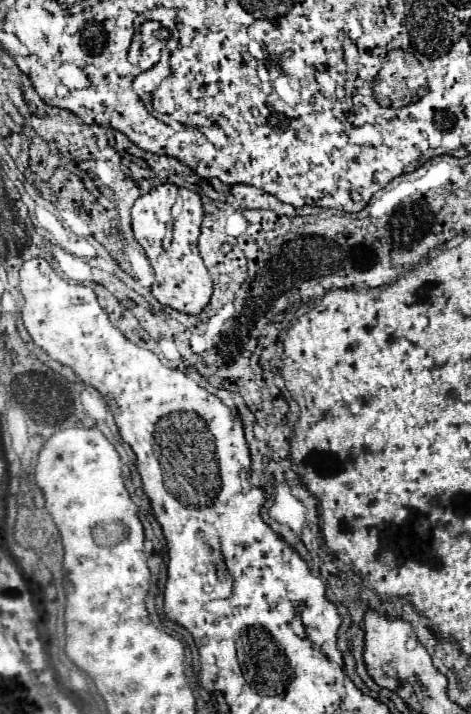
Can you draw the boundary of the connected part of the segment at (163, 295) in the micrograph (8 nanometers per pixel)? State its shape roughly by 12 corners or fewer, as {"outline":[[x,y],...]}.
{"outline":[[170,183],[132,207],[162,305],[198,315],[212,277],[200,195]]}

